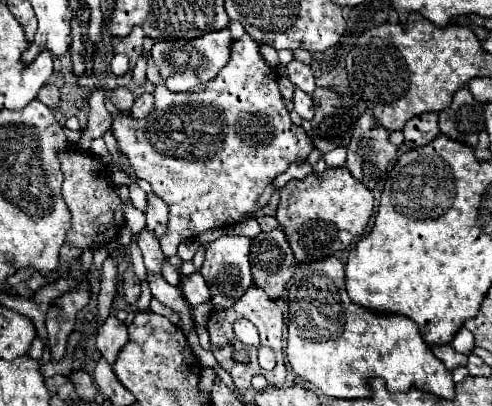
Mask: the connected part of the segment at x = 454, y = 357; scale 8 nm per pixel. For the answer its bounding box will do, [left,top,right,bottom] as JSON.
[431,345,467,371]

